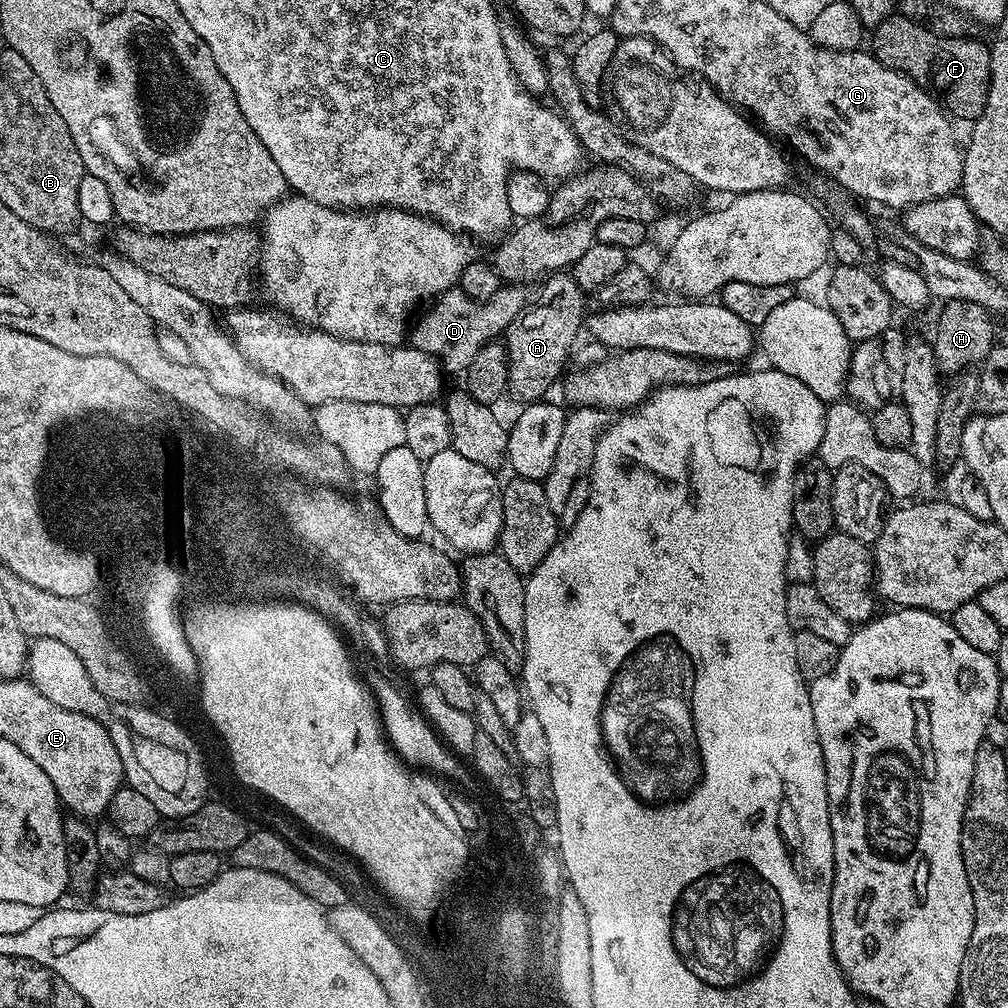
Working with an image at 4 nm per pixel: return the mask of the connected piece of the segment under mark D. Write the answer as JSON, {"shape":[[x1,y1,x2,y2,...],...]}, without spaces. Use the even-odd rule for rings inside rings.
{"shape":[[459,286,447,288,427,305,428,313,411,325,411,347,436,357,449,373,463,373,470,366,474,354,478,354,482,346,493,343,499,332,500,335,507,333,518,318,530,296,524,288,527,287,501,286,491,298,481,301,469,298]]}

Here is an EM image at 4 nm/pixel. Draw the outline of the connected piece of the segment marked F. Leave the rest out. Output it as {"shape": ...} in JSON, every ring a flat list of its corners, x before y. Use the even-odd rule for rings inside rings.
{"shape":[[893,14,880,23,871,33,872,48,871,55,875,56,878,62,882,62,887,68,898,70,903,76,908,76,921,88,935,94,939,103,957,121,968,120,975,122,982,114,988,97,990,86,990,48,987,43,980,40,971,40,971,35,963,36,939,36,928,28,922,27,918,22,899,14]]}

